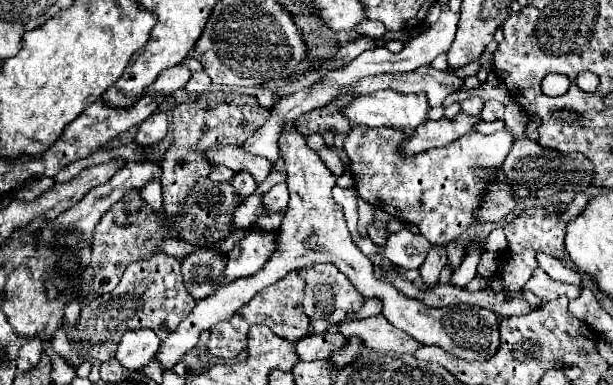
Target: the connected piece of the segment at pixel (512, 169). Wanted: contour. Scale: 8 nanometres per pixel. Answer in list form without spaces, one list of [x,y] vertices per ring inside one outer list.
[[[517,132],[515,136],[517,136],[515,146],[507,156],[503,170],[507,176],[507,184],[511,186],[511,192],[517,200],[523,200],[527,196],[551,198],[559,192],[573,192],[573,194],[585,192],[589,196],[595,194],[597,188],[591,184],[591,180],[595,178],[595,170],[593,170],[593,164],[583,154],[579,152],[561,154],[557,150],[545,150],[541,146],[535,146],[535,142],[523,136],[523,132]]]

